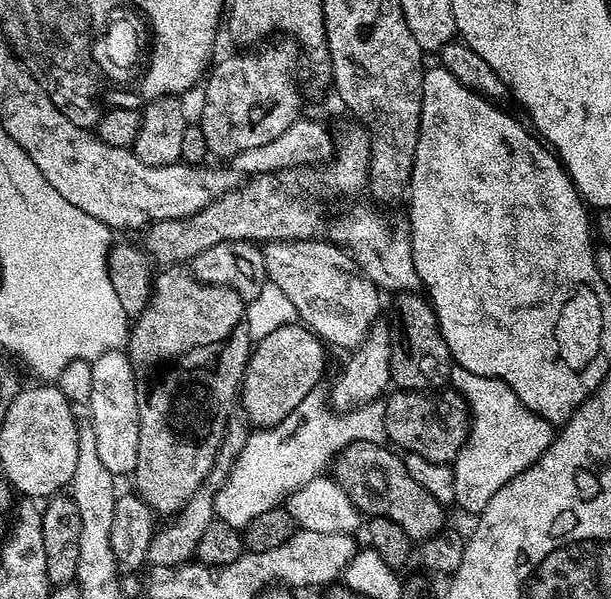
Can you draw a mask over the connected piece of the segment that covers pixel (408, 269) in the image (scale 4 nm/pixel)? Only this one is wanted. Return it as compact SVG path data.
M355 207L332 225L329 239L344 248L365 277L384 292L415 291L420 286L419 274L413 263L409 231L404 224L402 227L399 223L390 223L371 207Z

